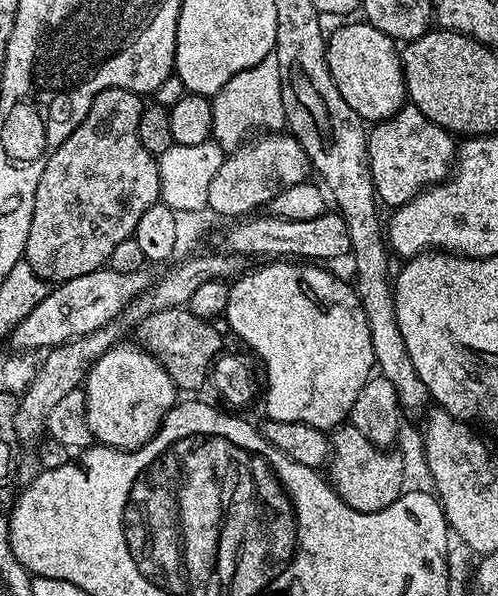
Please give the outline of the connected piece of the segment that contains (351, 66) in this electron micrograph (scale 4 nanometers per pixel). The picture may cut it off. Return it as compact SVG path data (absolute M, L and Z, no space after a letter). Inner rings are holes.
M366 21L348 23L327 36L327 55L330 73L342 98L364 121L389 119L406 103L404 64L397 40L374 29Z

